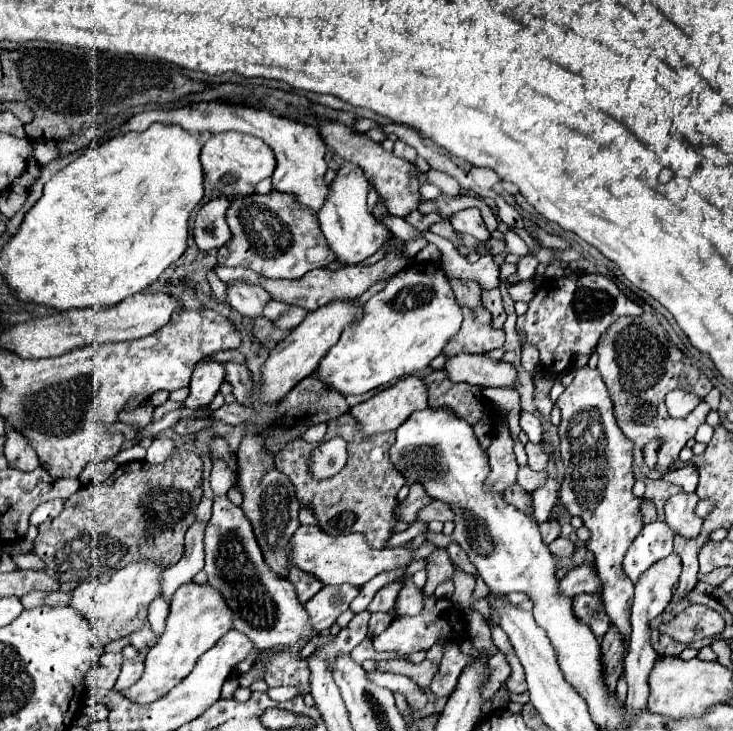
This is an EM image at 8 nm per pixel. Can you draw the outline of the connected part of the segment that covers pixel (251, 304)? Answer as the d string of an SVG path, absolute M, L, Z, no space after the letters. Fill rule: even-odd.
M234 284L234 286L228 286L228 302L242 316L260 318L264 306L270 300L272 298L268 296L268 292L264 288L260 288L260 286L252 286L252 284Z

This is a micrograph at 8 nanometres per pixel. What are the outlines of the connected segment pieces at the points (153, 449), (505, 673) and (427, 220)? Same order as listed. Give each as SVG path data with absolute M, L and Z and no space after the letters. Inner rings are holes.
M166 436L154 438L150 442L150 446L146 448L146 462L160 464L160 462L164 462L174 452L174 448L176 448L176 444L174 444L172 438L166 438Z
M504 652L494 654L488 660L488 664L490 664L490 680L484 686L484 714L490 714L494 710L490 700L496 694L496 690L502 686L502 682L510 676L510 664L506 662L506 654Z
M414 210L408 218L406 218L406 222L410 222L414 228L418 228L418 230L428 230L434 222L440 222L442 218L436 214L436 212L432 212L432 214L424 214L424 212L418 212L418 210Z

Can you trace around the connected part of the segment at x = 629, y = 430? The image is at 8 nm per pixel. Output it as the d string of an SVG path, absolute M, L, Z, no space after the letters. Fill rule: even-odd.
M648 312L640 316L622 316L620 320L616 320L608 328L608 332L604 332L604 336L600 338L596 354L598 354L598 370L604 372L604 384L608 386L614 404L616 424L636 444L634 462L642 468L642 472L648 478L660 478L666 470L670 470L670 464L678 458L678 452L686 446L690 438L694 438L698 426L704 424L710 412L710 406L704 404L702 400L702 404L698 404L686 418L676 420L668 414L664 396L676 388L694 392L698 396L706 396L712 390L712 382L672 344L666 330L660 326L658 318ZM650 440L662 442L658 448L658 458L660 460L666 458L666 464L656 464L656 468L652 470L644 464L644 452L642 452L642 448Z

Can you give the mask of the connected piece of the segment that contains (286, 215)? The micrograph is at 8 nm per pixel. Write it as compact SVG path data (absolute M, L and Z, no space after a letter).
M272 190L270 194L252 194L252 200L236 198L226 212L226 220L232 238L218 250L218 264L248 266L266 278L295 280L336 260L336 254L330 254L316 214L292 194Z

